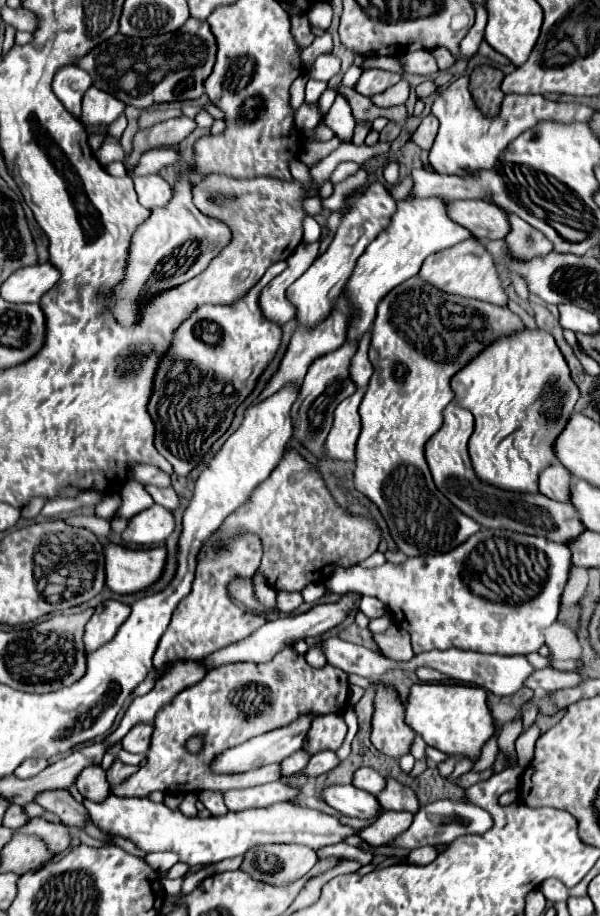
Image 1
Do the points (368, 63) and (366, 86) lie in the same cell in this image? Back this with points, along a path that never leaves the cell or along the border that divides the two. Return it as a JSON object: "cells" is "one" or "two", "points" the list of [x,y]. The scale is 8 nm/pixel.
{"cells":"two","points":[[363,69],[385,70],[386,72],[393,72],[401,74],[403,76]]}

